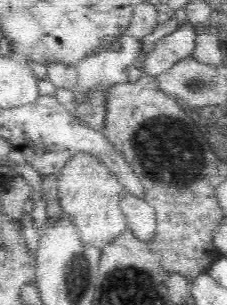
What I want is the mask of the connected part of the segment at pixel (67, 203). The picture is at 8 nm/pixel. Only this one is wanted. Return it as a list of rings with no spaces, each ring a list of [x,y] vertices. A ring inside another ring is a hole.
[[[77,152],[59,172],[57,194],[62,212],[72,216],[73,226],[85,246],[109,244],[123,230],[127,230],[123,212],[119,210],[120,196],[125,192],[123,185],[117,181],[115,174],[107,170],[92,154]]]

